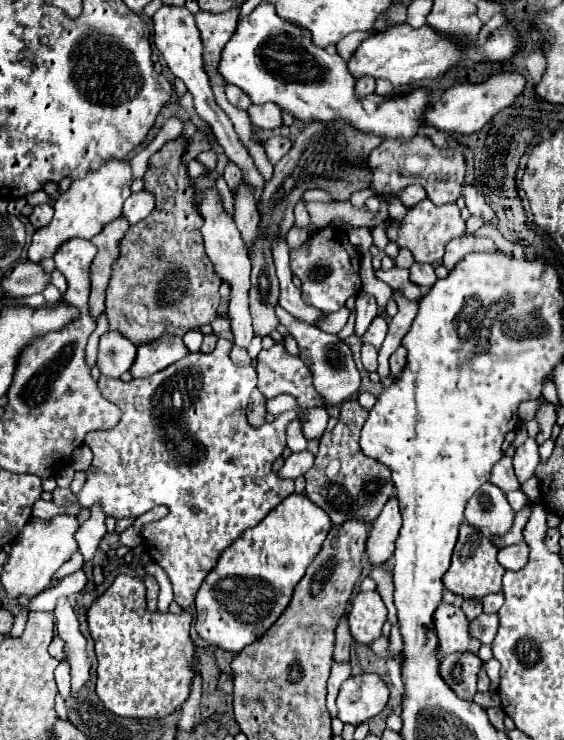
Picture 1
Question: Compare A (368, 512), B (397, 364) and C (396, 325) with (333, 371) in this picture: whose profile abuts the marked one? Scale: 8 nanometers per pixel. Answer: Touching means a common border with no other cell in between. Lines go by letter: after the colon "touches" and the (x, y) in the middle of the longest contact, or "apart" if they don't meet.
A: touches (347, 399)
B: apart
C: apart

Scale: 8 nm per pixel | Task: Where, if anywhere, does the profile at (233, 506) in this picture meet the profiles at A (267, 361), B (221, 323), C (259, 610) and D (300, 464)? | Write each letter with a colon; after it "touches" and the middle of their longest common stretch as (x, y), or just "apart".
A: touches (256, 377)
B: touches (226, 337)
C: touches (234, 540)
D: touches (285, 477)

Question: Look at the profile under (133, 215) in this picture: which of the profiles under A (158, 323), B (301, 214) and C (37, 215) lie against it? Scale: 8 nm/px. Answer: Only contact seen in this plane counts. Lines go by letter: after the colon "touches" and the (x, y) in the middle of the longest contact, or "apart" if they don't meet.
A: touches (153, 207)
B: apart
C: apart

